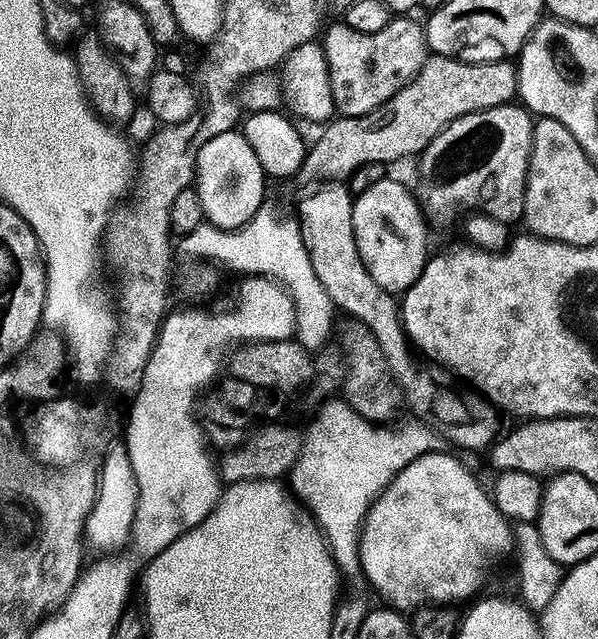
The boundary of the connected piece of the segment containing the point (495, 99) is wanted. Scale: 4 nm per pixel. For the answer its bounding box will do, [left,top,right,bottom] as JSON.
[303,54,517,182]

